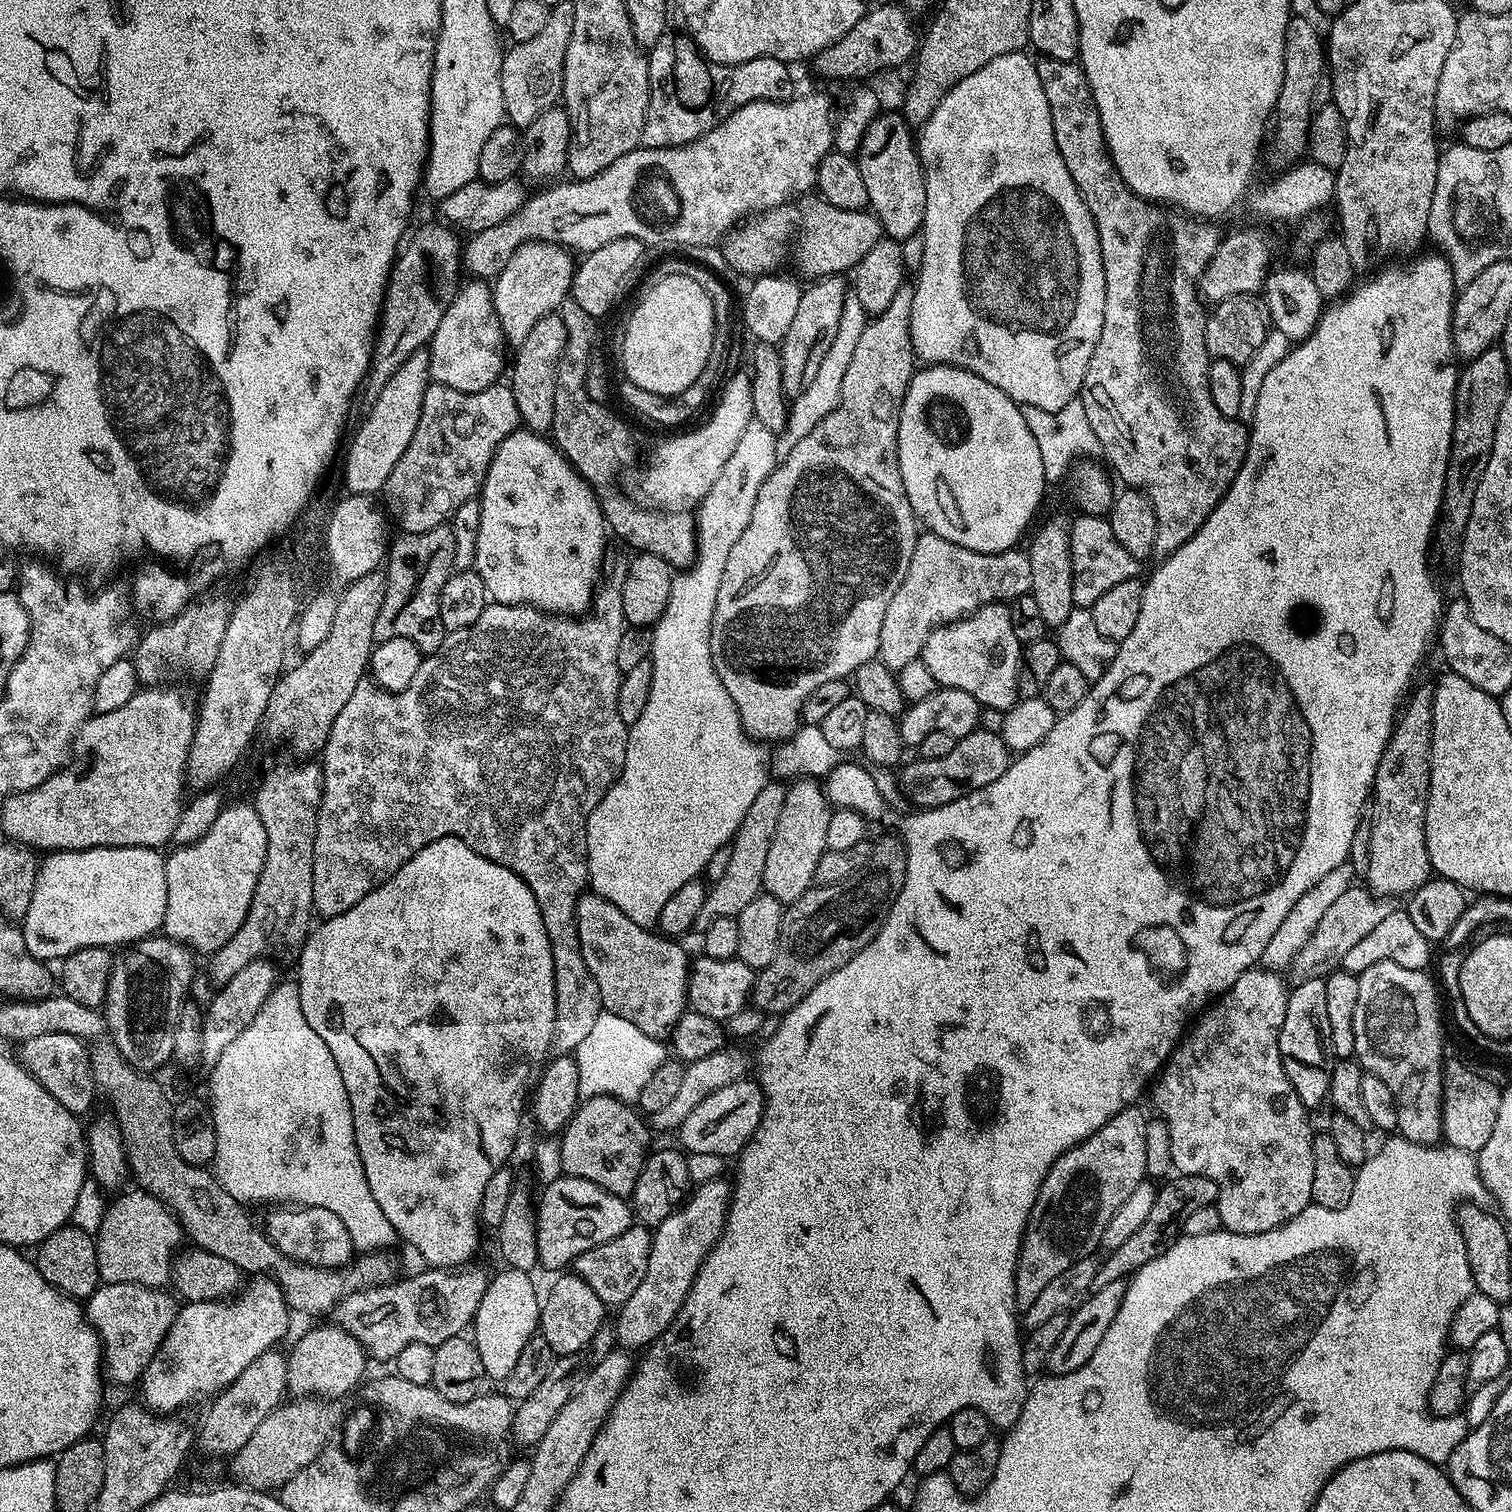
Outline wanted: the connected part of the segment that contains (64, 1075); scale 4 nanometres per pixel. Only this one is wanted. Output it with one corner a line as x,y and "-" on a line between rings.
38,1034
38,1038
19,1041
20,1056
18,1062
26,1071
33,1076
66,1110
70,1110
78,1118
83,1117
83,1112
88,1112
98,1100
98,1089
92,1077
92,1067
90,1066
89,1045
83,1040
79,1040
74,1034

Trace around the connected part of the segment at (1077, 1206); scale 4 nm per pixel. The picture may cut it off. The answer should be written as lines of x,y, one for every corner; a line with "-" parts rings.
1140,1106
1123,1108
1102,1130
1090,1134
1081,1144
1066,1150
1051,1166
1040,1187
1038,1198
1032,1207
1032,1217
1024,1227
1020,1243
1020,1257
1016,1263
1016,1307
1023,1310
1038,1298
1038,1293
1062,1270
1070,1267
1089,1250
1096,1248
1100,1235
1106,1230
1106,1222
1114,1218
1114,1210
1126,1202
1126,1197
1146,1178
1146,1126
1149,1117

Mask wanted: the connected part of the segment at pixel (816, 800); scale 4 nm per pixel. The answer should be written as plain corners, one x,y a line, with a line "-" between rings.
800,778
787,785
786,802
782,802
782,814
778,818
778,827
774,829
774,842
770,842
770,851
766,857
766,871
762,874
763,891
778,898
781,904
793,904
798,898
809,895
816,879
818,862
826,851
826,830
830,827
830,818
834,811
828,802
828,795
815,779

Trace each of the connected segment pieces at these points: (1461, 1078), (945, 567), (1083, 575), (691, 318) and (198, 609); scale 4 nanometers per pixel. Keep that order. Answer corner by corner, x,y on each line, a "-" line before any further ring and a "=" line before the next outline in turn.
1449,1059
1444,1065
1444,1103
1440,1127
1447,1147
1457,1148
1469,1154
1478,1154
1486,1146
1498,1119
1501,1089
1480,1072
1467,1068
1460,1060
=
921,531
914,542
914,554
910,554
910,566
906,566
906,578
886,606
878,659
887,668
898,670
906,662
921,659
926,638
936,628
962,620
987,604
1011,602
1031,591
1027,551
982,554
946,542
933,532
=
1080,514
1072,521
1072,533
1070,534
1070,550
1072,551
1072,581
1074,582
1074,602
1078,608
1091,609
1106,590
1118,586
1118,582
1137,579
1141,575
1141,561
1134,559
1126,549
1122,547
1122,542
1114,538
1114,530
1110,522
1104,516
1090,516
=
661,276
657,284
641,298
624,328
624,341
620,344
620,360
624,363
624,376
634,386
650,390
650,394
659,396
679,396
707,368
712,343
716,337
716,311
706,298
706,290
694,282
694,278
685,276
=
204,596
183,608
184,605
165,624
156,624
145,636
143,633
139,637
132,661
141,681
160,682
163,676
171,672
197,672
200,678
204,678
214,666
218,658
218,646
222,646
232,613
230,600
224,596

